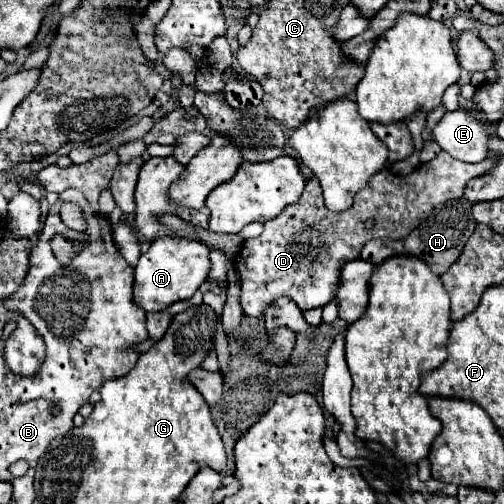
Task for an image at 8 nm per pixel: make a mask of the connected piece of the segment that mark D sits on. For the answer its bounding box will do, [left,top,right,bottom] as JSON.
[234,150,500,318]

